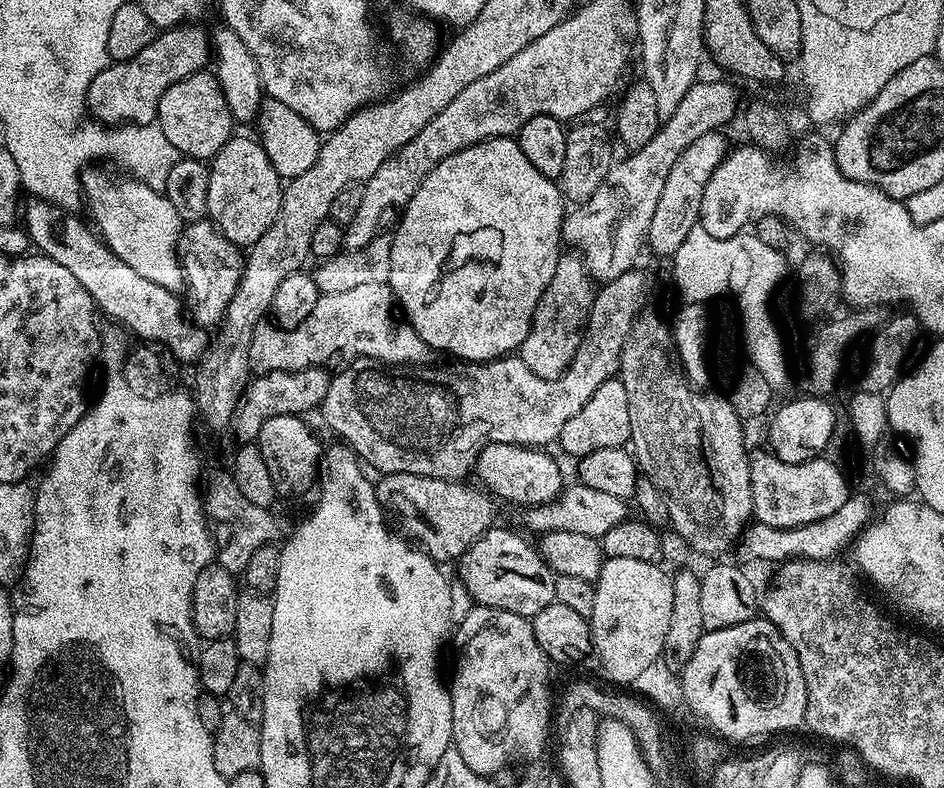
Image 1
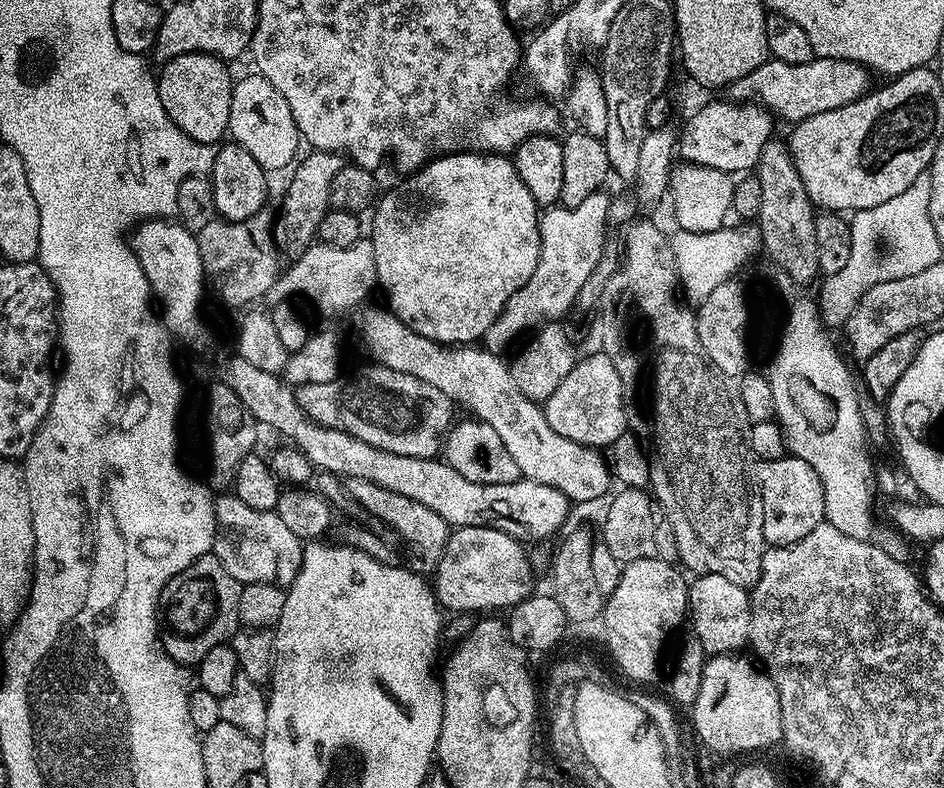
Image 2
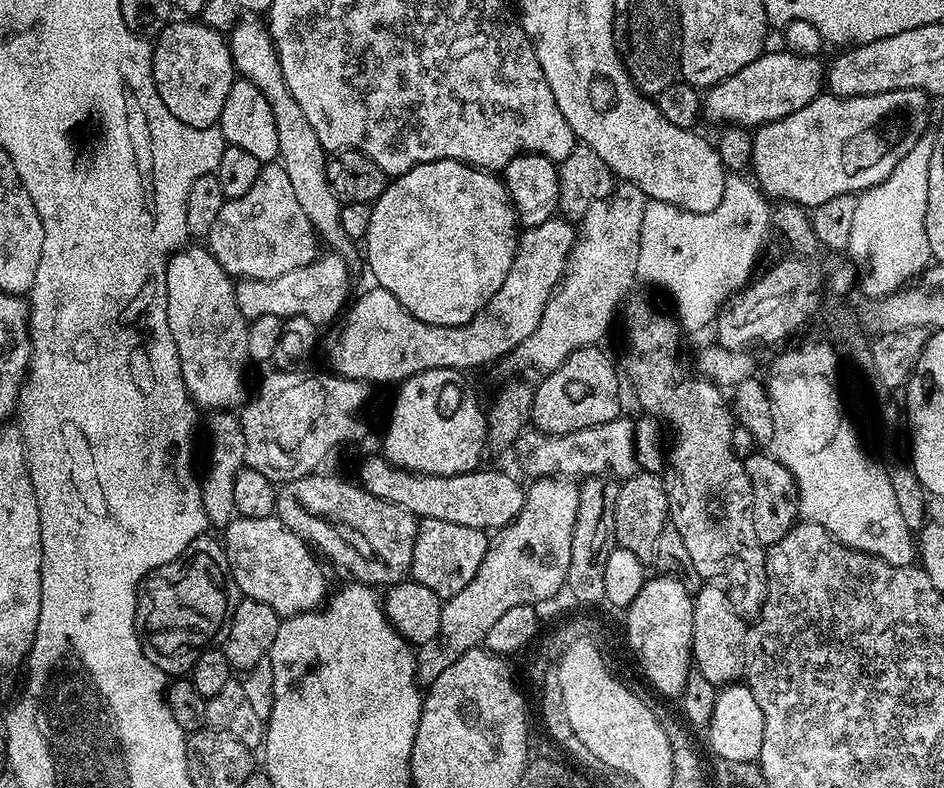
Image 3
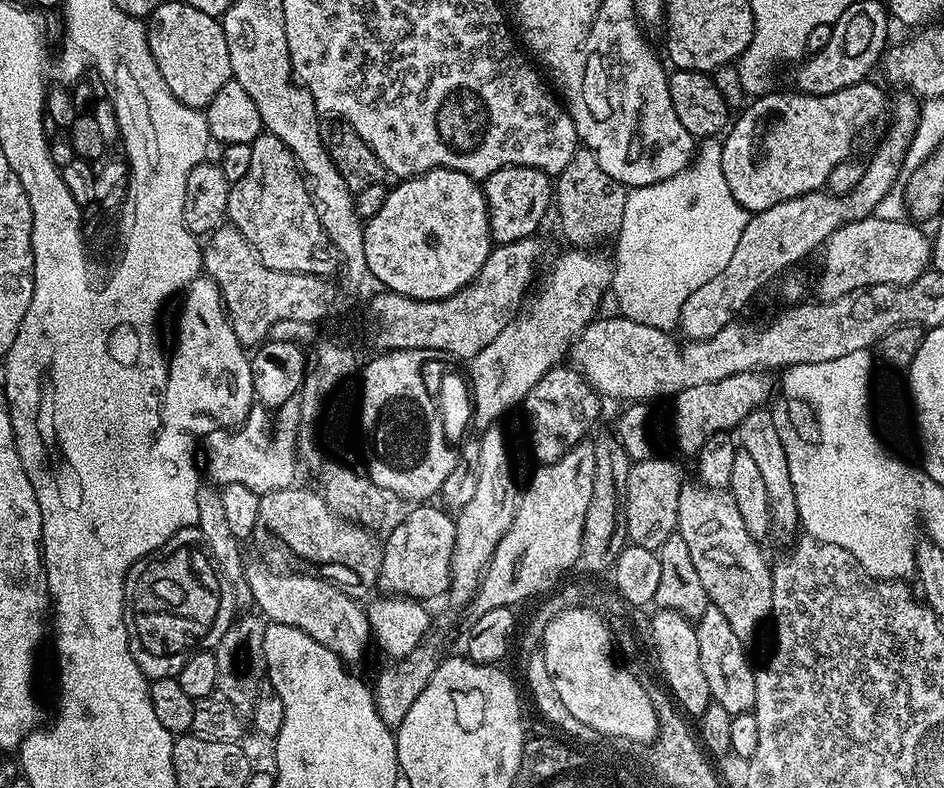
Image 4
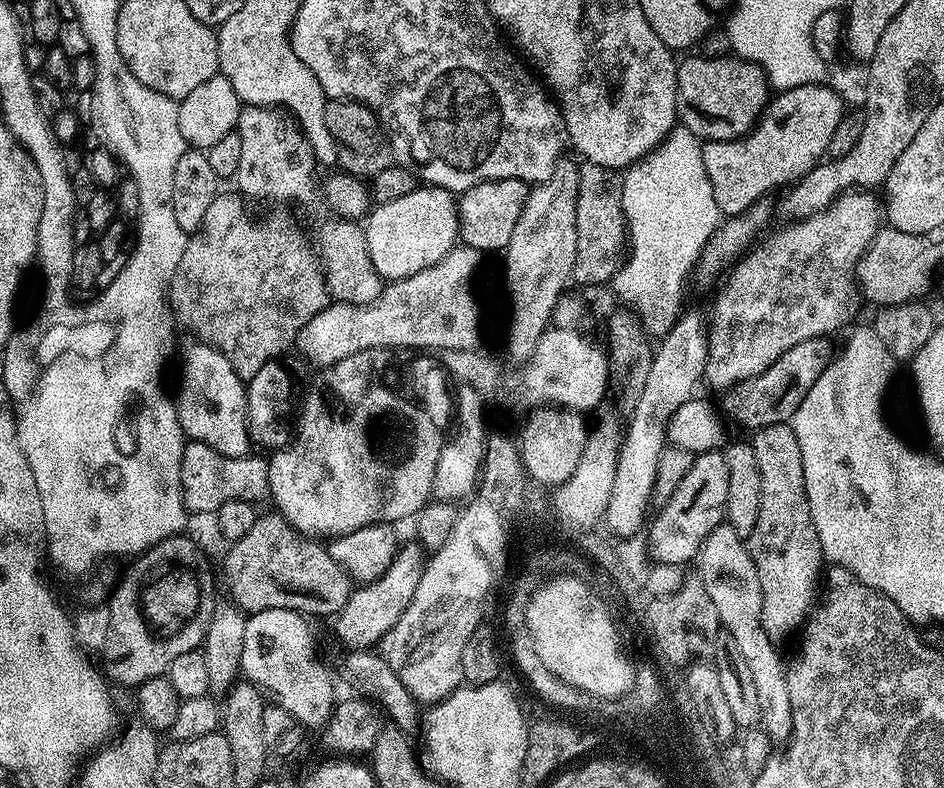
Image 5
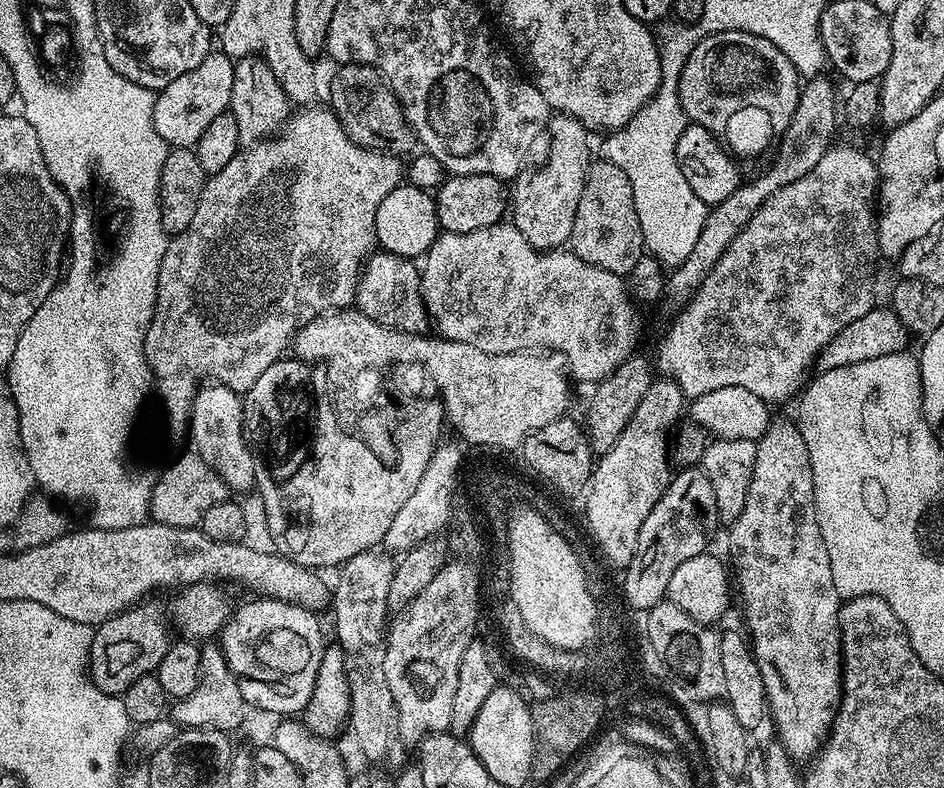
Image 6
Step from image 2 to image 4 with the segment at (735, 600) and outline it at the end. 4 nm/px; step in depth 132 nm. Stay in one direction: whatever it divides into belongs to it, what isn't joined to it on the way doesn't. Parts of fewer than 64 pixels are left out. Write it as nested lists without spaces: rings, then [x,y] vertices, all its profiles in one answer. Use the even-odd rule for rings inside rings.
[[[708,607],[706,614],[695,621],[698,634],[698,658],[702,658],[702,674],[706,674],[706,682],[710,685],[710,694],[718,706],[722,706],[729,714],[740,716],[744,712],[752,712],[756,707],[756,674],[748,661],[745,641],[734,634],[734,630],[722,614],[720,608]]]

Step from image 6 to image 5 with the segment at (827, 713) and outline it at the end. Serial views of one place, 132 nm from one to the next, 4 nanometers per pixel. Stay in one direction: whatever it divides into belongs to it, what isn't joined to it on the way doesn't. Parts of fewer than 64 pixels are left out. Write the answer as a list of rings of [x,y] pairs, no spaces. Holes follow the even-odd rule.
[[[791,423],[762,426],[755,429],[751,436],[754,458],[758,458],[758,470],[762,474],[762,506],[758,506],[758,522],[754,522],[754,530],[747,536],[746,543],[754,566],[758,570],[758,582],[762,582],[762,626],[773,642],[780,642],[787,632],[795,633],[813,611],[814,597],[818,592],[816,575],[819,574],[820,567],[822,572],[826,561],[820,548],[814,518],[810,514],[810,502],[806,498],[802,450],[798,446],[798,438]]]

